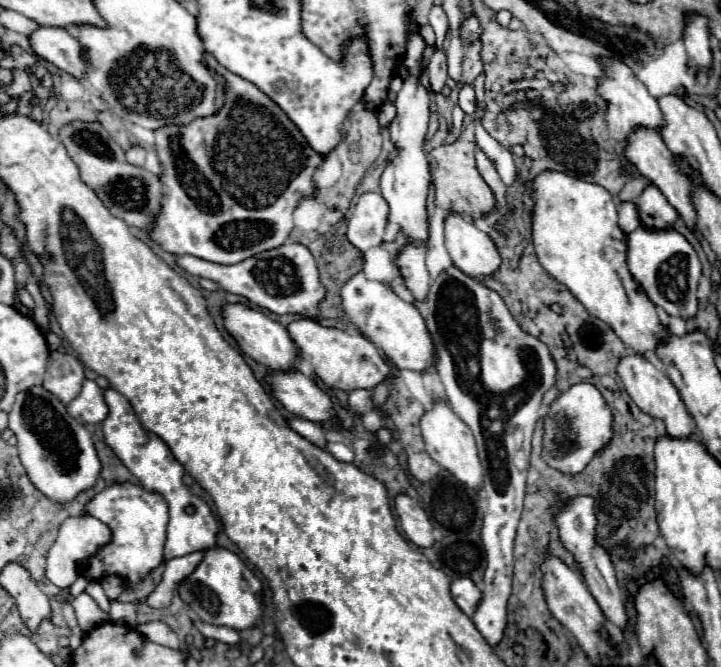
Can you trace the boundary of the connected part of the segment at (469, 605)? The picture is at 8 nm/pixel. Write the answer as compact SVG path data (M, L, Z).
M455 578L451 582L451 594L453 594L453 600L455 604L467 614L467 616L473 616L479 600L481 600L481 592L479 588L473 584L471 578Z

